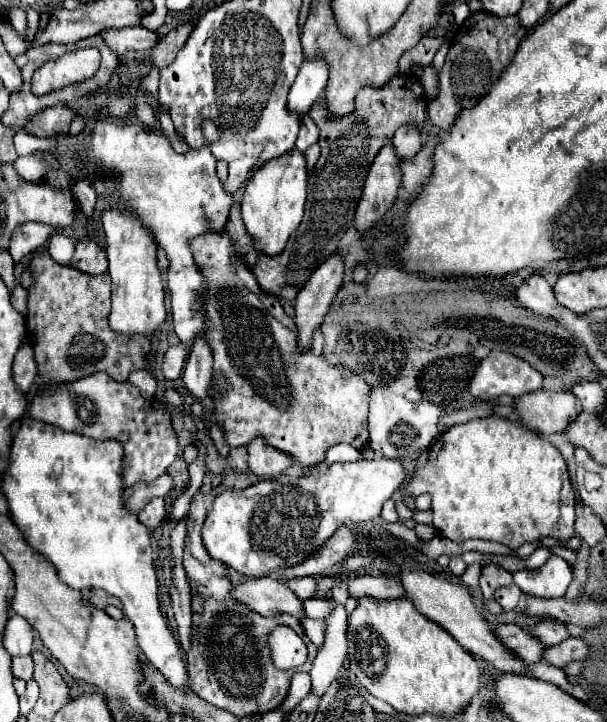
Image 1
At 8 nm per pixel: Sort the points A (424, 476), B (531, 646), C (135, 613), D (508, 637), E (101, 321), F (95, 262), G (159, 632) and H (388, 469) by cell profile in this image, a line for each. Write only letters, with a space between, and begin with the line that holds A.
A
B D
C G
E
F
H

